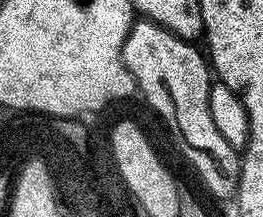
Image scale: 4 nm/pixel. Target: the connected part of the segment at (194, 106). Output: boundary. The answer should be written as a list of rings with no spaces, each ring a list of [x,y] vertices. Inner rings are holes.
[[[145,19],[135,20],[128,31],[128,39],[124,41],[124,67],[132,75],[137,92],[146,96],[146,101],[166,120],[174,141],[186,161],[202,176],[202,181],[218,197],[233,198],[238,191],[238,174],[240,172],[240,153],[229,145],[225,135],[220,133],[210,114],[210,88],[212,86],[212,69],[197,44],[185,41],[172,31],[160,27]]]

